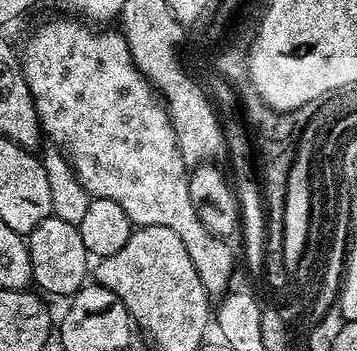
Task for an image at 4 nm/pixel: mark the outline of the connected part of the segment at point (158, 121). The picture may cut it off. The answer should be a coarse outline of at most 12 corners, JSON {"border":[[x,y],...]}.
{"border":[[119,29],[22,50],[41,131],[92,198],[170,228],[210,296],[232,250]]}

